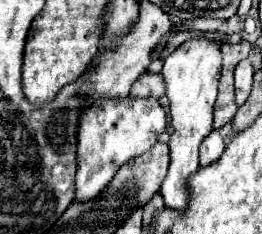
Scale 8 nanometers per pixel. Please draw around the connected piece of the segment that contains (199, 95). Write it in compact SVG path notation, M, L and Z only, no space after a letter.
M230 33L224 39L210 37L190 37L182 45L178 45L164 61L162 75L166 79L166 97L170 99L170 169L162 183L162 197L168 207L184 209L186 193L184 185L188 177L200 167L198 165L198 147L212 133L212 107L216 101L220 67L222 67L222 45L224 43L240 43L242 36Z

